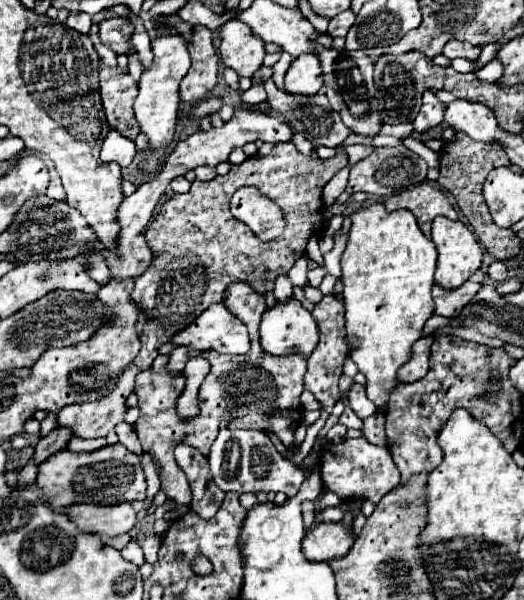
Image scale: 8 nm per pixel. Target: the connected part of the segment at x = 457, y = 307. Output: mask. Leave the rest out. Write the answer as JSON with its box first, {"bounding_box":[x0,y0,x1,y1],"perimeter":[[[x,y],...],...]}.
{"bounding_box":[433,282,481,318],"perimeter":[[[465,282],[459,288],[447,290],[441,288],[439,284],[433,286],[433,300],[435,300],[435,314],[451,318],[461,312],[461,308],[475,296],[475,292],[481,288],[481,284]]]}

